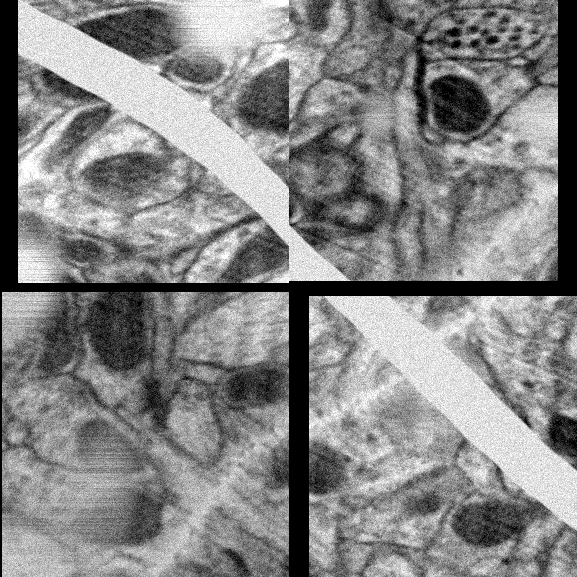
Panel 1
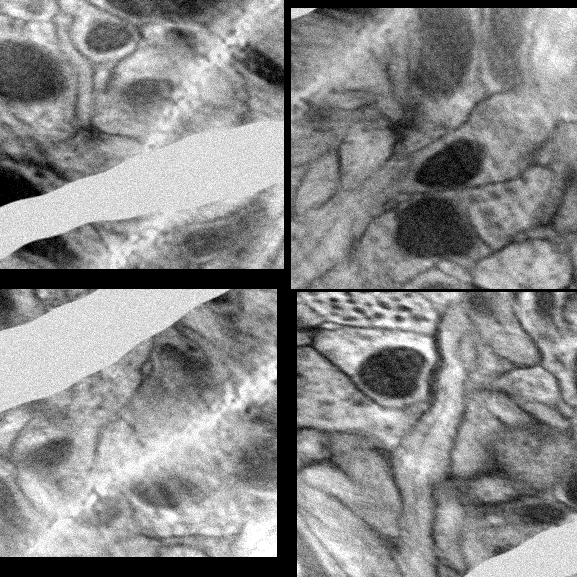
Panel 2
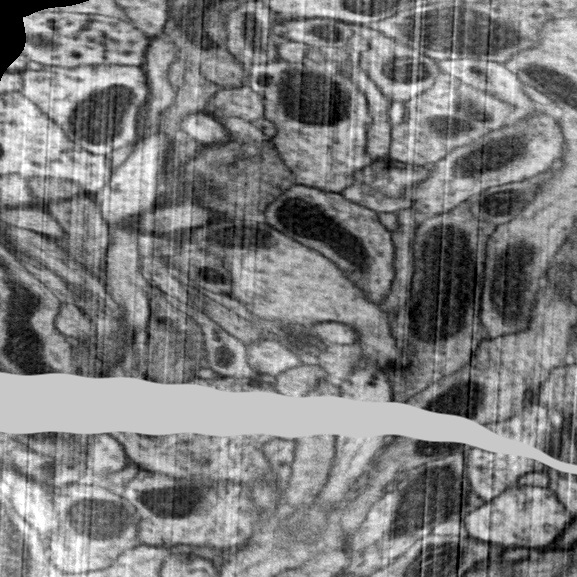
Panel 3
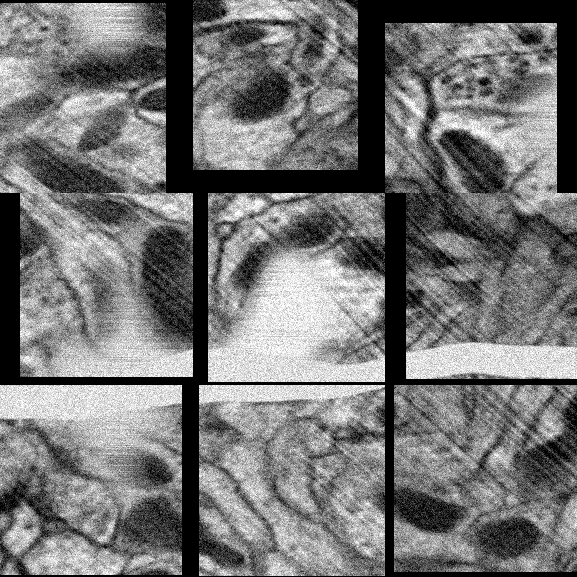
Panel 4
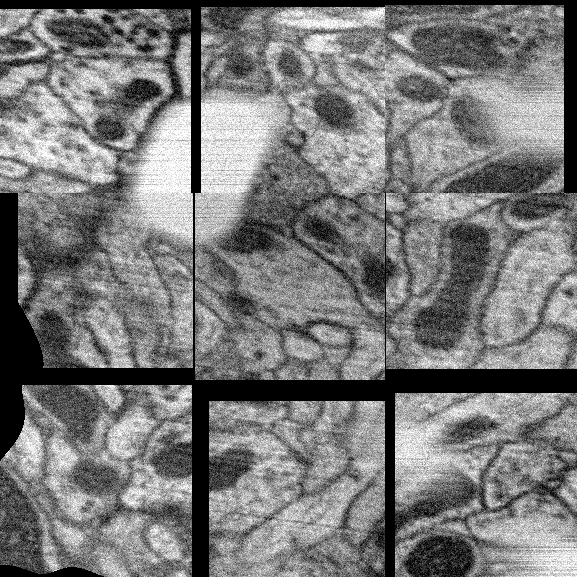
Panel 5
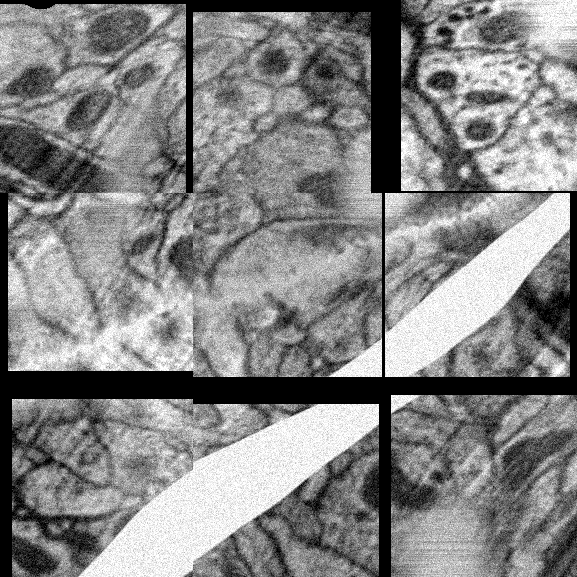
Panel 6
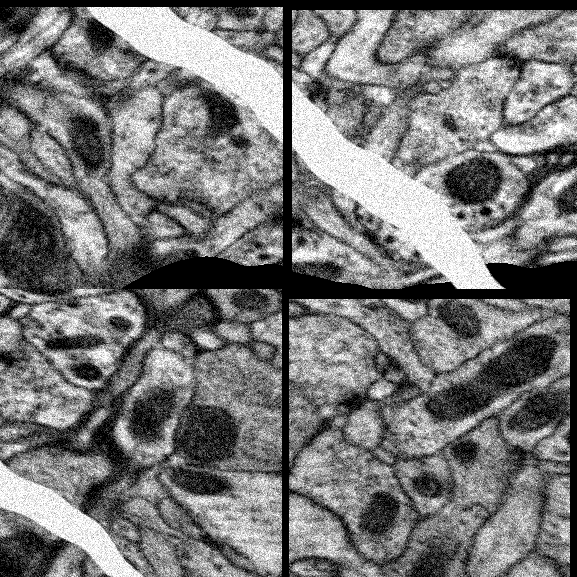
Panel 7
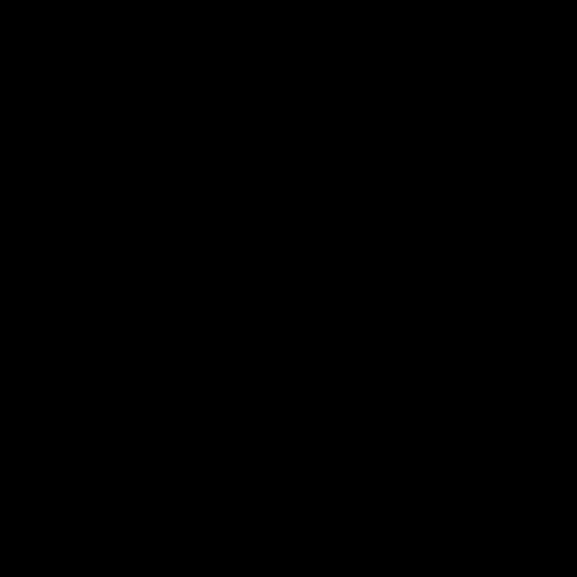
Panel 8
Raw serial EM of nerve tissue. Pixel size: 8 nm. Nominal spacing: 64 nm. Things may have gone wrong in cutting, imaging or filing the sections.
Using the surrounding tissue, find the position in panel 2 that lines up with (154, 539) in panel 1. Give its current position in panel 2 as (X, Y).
(404, 249)

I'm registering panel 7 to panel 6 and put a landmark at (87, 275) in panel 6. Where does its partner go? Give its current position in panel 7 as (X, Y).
(484, 510)

